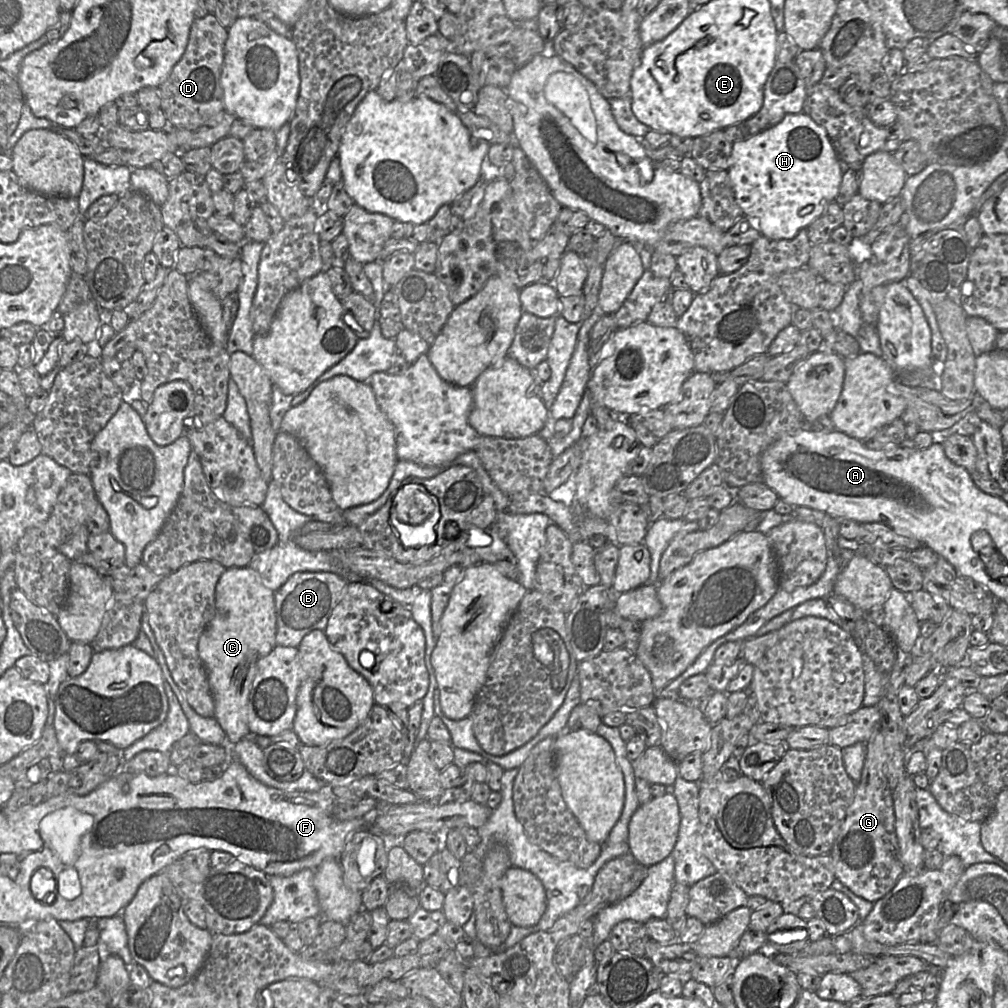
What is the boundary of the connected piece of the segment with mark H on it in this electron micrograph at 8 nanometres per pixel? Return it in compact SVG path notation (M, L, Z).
M804 112L787 114L775 125L734 142L727 171L744 216L755 223L762 236L773 240L793 239L801 229L807 229L835 201L843 176L826 130Z

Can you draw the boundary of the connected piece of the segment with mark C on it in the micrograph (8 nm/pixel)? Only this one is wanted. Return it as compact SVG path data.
M249 566L226 568L215 588L215 615L199 638L198 654L213 696L214 718L227 735L230 746L250 734L247 710L256 663L277 646L274 594L264 585L260 574Z

